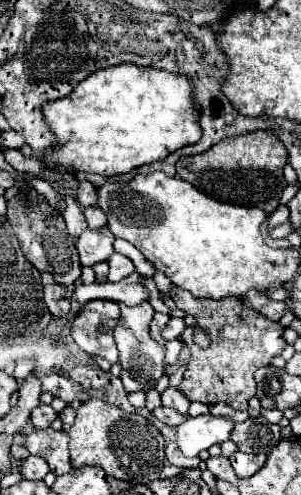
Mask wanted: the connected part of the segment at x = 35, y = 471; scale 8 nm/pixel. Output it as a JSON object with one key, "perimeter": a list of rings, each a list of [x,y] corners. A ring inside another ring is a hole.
{"perimeter":[[[29,455],[21,461],[21,473],[25,475],[25,479],[43,479],[49,473],[49,465],[43,457]]]}

